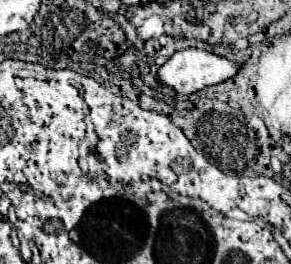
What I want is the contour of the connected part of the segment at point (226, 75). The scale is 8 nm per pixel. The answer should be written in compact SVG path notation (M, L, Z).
M205 49L177 51L161 69L159 79L177 93L195 93L207 85L223 83L239 73L241 65Z

